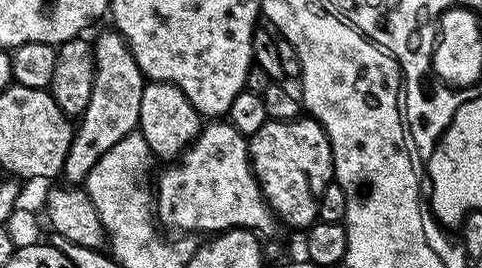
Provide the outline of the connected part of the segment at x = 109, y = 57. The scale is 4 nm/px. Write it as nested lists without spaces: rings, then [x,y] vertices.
[[[107,28],[104,34],[93,38],[95,51],[95,75],[93,76],[93,96],[89,96],[89,108],[78,119],[75,139],[71,142],[69,152],[65,156],[62,181],[67,184],[86,183],[89,172],[113,144],[121,138],[136,133],[141,116],[141,92],[145,79],[141,68],[137,68],[137,60],[133,60],[133,52],[127,41],[120,36],[118,30]]]

